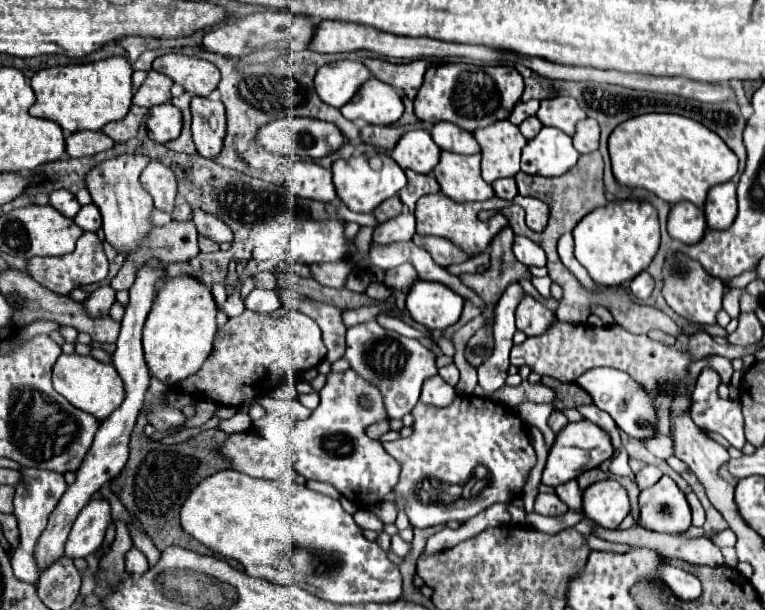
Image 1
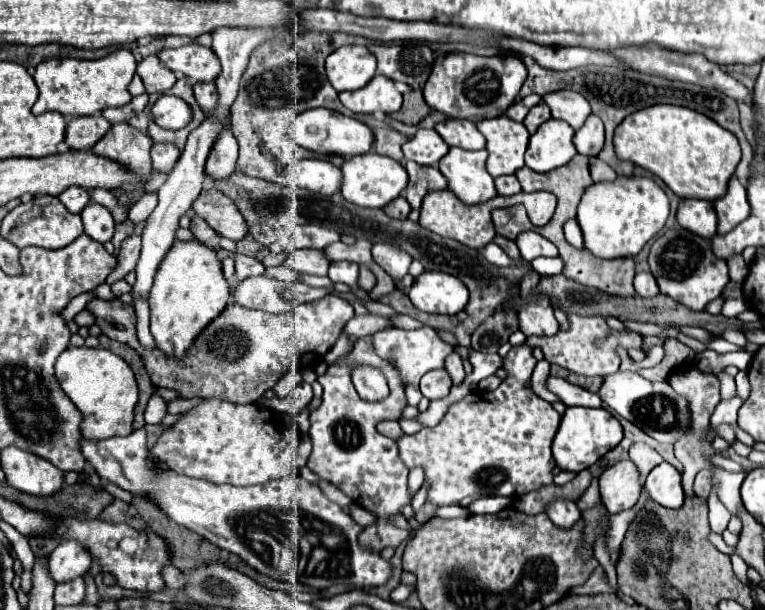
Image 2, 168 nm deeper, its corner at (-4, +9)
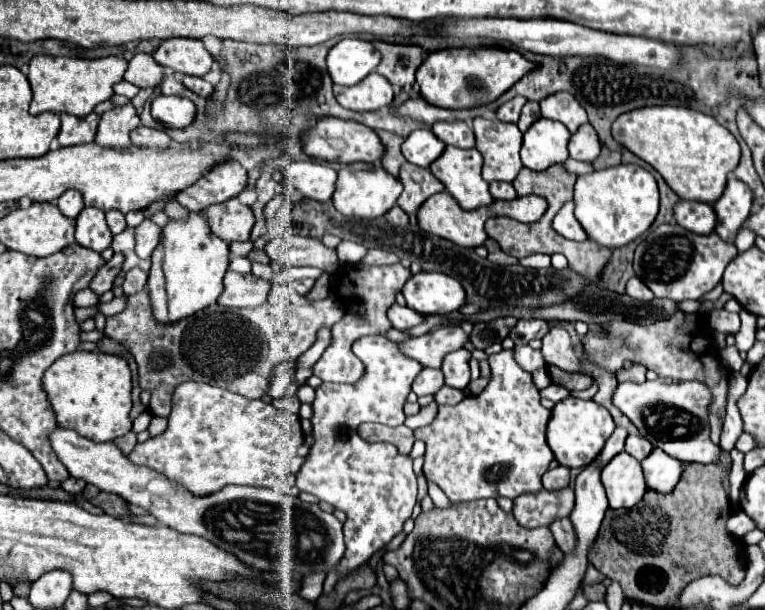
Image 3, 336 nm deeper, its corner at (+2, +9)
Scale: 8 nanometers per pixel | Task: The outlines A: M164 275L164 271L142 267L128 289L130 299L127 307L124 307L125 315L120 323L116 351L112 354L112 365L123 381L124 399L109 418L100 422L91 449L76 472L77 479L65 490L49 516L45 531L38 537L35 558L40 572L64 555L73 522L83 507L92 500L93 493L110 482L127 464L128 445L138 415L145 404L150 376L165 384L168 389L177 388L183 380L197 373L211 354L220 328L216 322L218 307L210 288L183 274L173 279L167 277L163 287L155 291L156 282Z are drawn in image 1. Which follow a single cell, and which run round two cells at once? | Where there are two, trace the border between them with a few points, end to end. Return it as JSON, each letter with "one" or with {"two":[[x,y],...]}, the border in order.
{"A":{"two":[[156,291],[141,331],[143,357],[150,375]]}}

